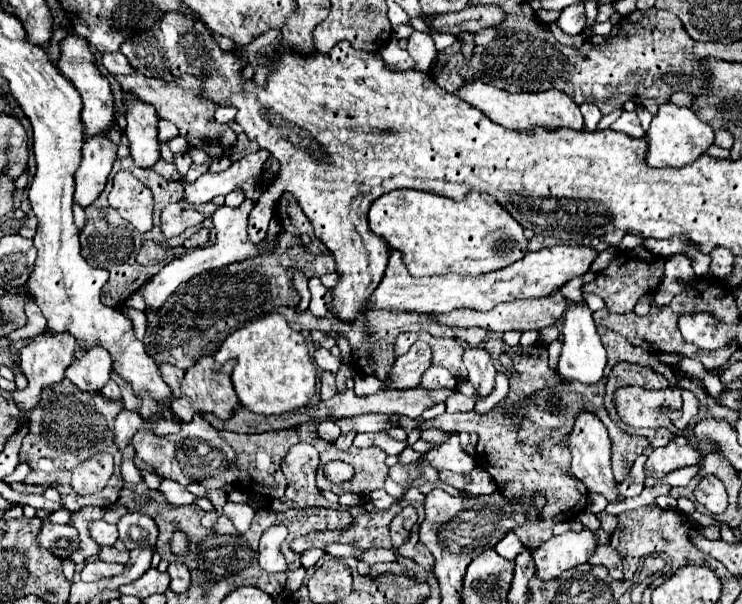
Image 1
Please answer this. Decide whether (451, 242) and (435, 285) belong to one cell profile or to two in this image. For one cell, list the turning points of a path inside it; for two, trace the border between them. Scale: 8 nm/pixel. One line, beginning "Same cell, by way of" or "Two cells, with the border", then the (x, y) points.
Two cells, with the border (391, 249), (399, 250), (402, 253), (402, 260), (408, 272), (415, 277), (445, 276), (451, 273), (475, 276), (499, 270)

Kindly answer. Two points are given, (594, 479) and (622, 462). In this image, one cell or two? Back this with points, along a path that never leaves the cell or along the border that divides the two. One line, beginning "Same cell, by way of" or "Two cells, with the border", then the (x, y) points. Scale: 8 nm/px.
Two cells, with the border (568, 450), (565, 441), (568, 434), (572, 432), (576, 416), (583, 409), (593, 412), (608, 429), (611, 440), (611, 467), (617, 483)

